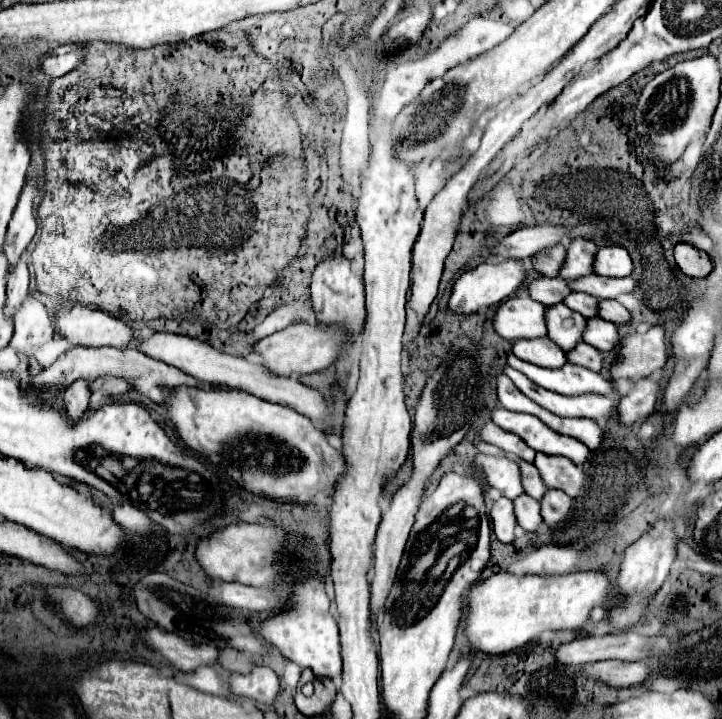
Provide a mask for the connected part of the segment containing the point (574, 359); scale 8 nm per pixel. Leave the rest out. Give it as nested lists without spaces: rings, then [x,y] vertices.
[[[584,341],[578,343],[570,353],[566,353],[566,357],[568,357],[568,363],[586,367],[590,371],[596,371],[598,373],[602,369],[600,351],[596,351],[596,347],[592,347],[592,345],[586,345]]]

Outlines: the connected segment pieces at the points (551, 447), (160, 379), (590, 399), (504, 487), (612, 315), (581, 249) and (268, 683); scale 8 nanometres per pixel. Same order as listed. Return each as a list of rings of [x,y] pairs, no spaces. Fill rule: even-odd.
[[[496,407],[492,411],[492,421],[504,431],[512,431],[518,437],[522,437],[534,451],[540,451],[546,455],[562,455],[574,461],[576,465],[582,465],[590,457],[590,449],[584,443],[576,441],[574,437],[566,437],[548,429],[534,415],[514,413],[504,407]]]
[[[78,347],[78,349],[62,353],[48,369],[44,369],[40,375],[36,375],[34,377],[34,391],[38,395],[44,395],[44,391],[56,391],[58,393],[60,389],[68,387],[76,379],[90,379],[92,381],[92,385],[90,385],[92,391],[102,389],[106,395],[112,395],[112,397],[122,395],[132,387],[132,389],[140,391],[142,395],[150,397],[154,403],[164,403],[172,395],[172,389],[178,389],[182,385],[186,385],[186,387],[202,387],[202,383],[196,381],[192,375],[188,375],[188,373],[176,369],[176,367],[170,367],[170,365],[166,365],[162,361],[156,361],[156,359],[144,355],[138,349],[120,351],[120,349],[112,349],[112,347],[100,347],[100,349]],[[106,373],[112,373],[112,375],[106,375]],[[114,375],[124,375],[124,377],[132,379],[132,385],[130,385],[128,379],[114,377]]]
[[[504,367],[504,373],[512,379],[512,383],[532,401],[536,401],[540,407],[552,411],[554,415],[560,417],[588,417],[592,421],[608,421],[616,405],[612,399],[602,397],[602,395],[580,395],[580,397],[566,397],[566,395],[556,395],[552,391],[544,391],[542,387],[536,387],[526,375],[512,367]]]
[[[476,455],[474,461],[476,469],[484,473],[490,487],[498,489],[504,497],[516,499],[524,493],[520,467],[516,461],[510,461],[506,457],[492,457],[492,455]]]
[[[600,301],[600,317],[614,323],[614,325],[628,325],[630,313],[618,301]]]
[[[574,239],[568,249],[568,259],[564,261],[564,271],[560,277],[566,281],[576,281],[580,277],[594,273],[594,259],[598,253],[598,245],[594,241]]]
[[[254,667],[250,675],[232,673],[232,691],[240,697],[250,697],[262,703],[272,703],[278,695],[278,677],[268,667]]]

